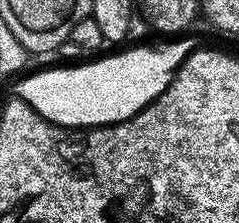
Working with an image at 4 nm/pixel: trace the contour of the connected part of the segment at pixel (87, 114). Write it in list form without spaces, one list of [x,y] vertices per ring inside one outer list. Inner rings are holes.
[[[189,36],[157,47],[133,47],[91,63],[59,65],[63,67],[39,71],[20,83],[18,98],[31,105],[44,119],[62,127],[91,129],[121,123],[157,99],[186,57],[198,50],[199,43]]]

